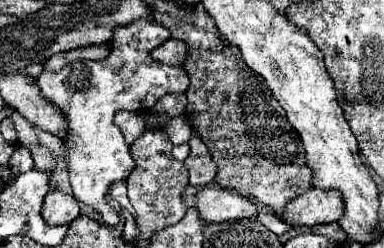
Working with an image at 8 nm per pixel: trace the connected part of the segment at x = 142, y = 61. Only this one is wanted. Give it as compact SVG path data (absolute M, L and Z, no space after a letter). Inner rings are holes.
M133 21L125 27L115 27L115 35L109 41L111 53L103 61L73 61L61 71L43 71L35 83L41 89L43 99L57 105L67 119L67 139L63 147L63 165L69 173L69 183L79 201L93 207L103 223L117 225L119 215L107 199L107 191L113 181L105 181L105 171L101 171L101 145L105 149L107 135L115 135L113 117L119 109L142 112L151 111L155 103L171 92L186 91L189 77L180 67L163 65L149 57L149 51L165 43L171 35L155 21Z

